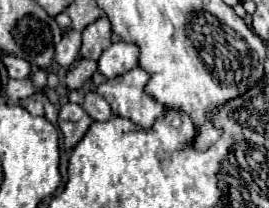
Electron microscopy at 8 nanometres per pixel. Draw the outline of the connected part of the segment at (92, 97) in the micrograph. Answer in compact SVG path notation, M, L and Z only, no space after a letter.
M87 92L87 94L85 94L83 108L85 108L85 112L87 112L93 120L97 120L97 122L109 120L109 118L113 116L109 102L107 102L101 94L97 94L97 92Z

